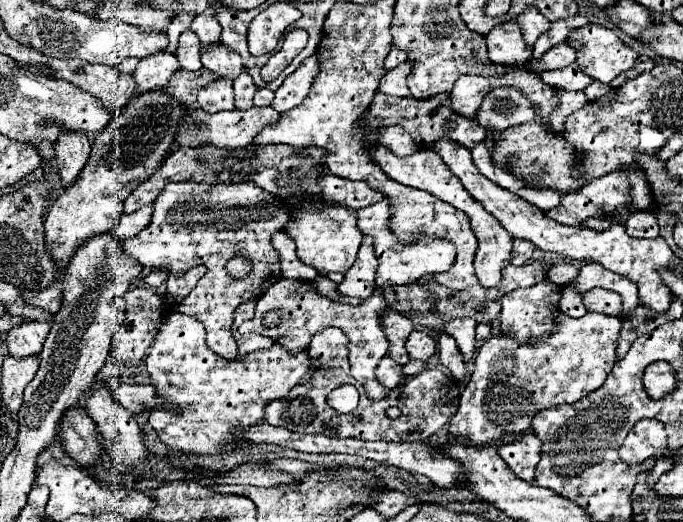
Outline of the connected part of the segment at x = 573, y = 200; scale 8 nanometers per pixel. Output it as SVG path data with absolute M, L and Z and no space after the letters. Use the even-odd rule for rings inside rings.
M612 172L586 184L584 188L564 194L562 204L546 214L558 224L576 226L586 218L614 216L618 206L629 201L629 182L626 172Z

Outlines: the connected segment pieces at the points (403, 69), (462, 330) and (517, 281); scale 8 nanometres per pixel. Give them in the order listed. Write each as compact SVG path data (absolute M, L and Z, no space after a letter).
M402 62L398 68L386 72L386 76L380 80L378 92L392 94L392 96L410 96L410 90L406 86L406 76L412 70L412 62Z
M454 318L446 324L446 334L450 334L456 340L456 344L464 356L464 362L470 362L476 352L474 328L476 328L476 322L472 318Z
M530 262L530 264L524 264L524 266L506 266L502 270L502 280L500 280L500 286L496 288L490 288L488 292L488 298L490 300L500 300L504 294L516 290L516 288L528 288L528 286L534 286L536 282L544 280L546 278L546 264L544 262Z

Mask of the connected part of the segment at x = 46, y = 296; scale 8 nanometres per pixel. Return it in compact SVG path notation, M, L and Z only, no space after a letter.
M50 286L42 292L24 292L24 300L34 304L34 308L44 308L44 312L56 314L62 306L62 292L56 286Z

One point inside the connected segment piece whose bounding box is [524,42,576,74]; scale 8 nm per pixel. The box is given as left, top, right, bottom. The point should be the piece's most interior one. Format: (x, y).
(561, 55)

